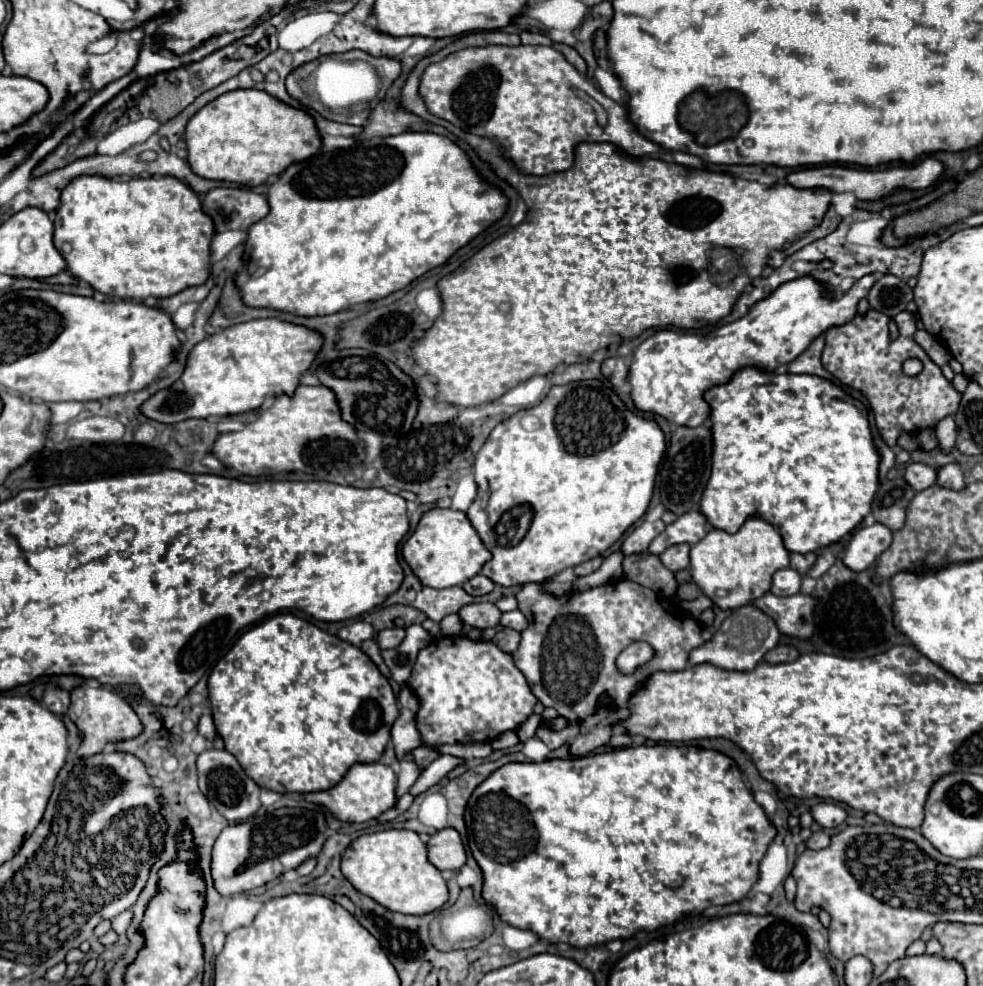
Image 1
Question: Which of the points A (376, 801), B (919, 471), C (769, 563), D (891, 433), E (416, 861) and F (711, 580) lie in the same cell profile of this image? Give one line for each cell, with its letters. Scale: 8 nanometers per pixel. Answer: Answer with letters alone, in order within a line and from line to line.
A
B
C F
D
E

